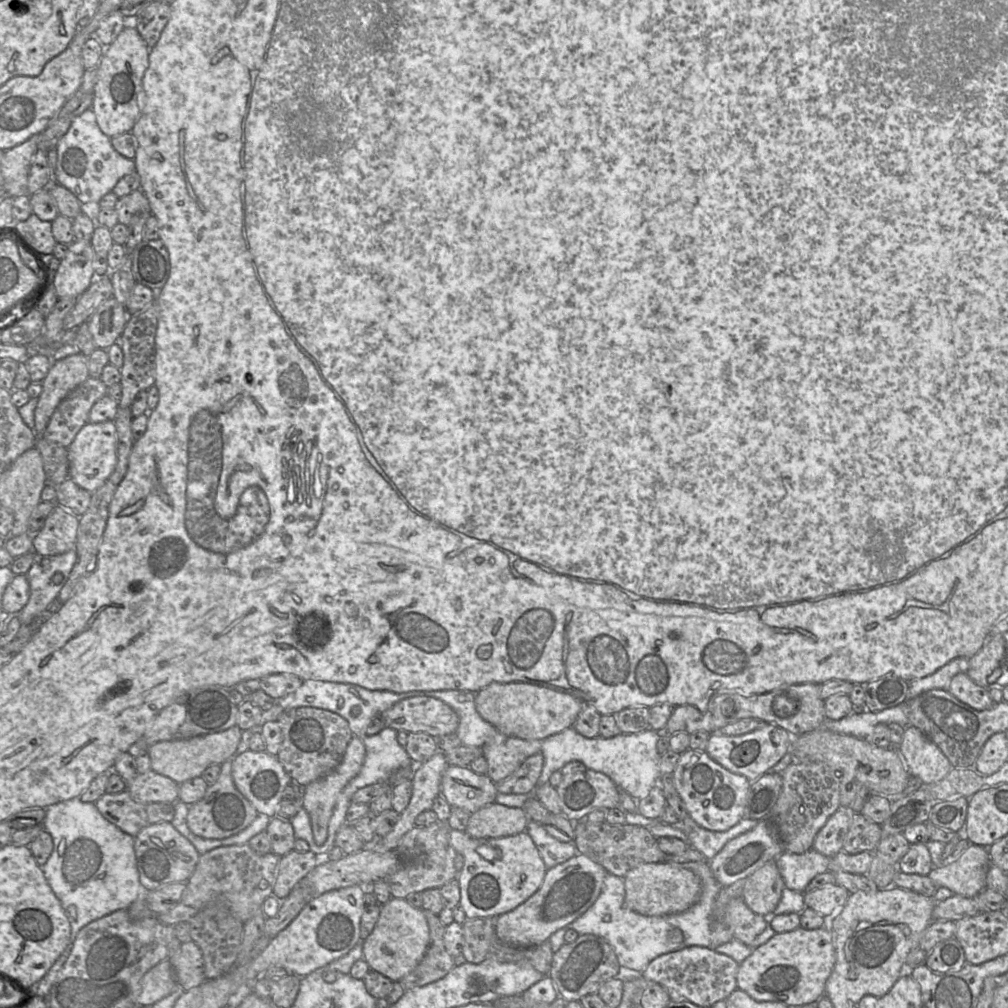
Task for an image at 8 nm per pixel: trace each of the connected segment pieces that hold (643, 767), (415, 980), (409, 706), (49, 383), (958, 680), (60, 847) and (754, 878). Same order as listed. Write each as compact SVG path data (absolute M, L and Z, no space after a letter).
M573 727L567 728L542 741L541 753L544 757L544 765L538 786L549 783L552 773L561 770L565 764L580 761L588 769L607 775L619 789L626 791L634 799L643 799L660 780L658 739L659 735L651 728L632 734L620 733L612 738L601 736L587 738Z
M424 910L424 914L430 929L430 945L416 968L399 980L405 991L438 981L455 966L454 958L448 954L444 945L446 926L432 912Z
M429 696L400 700L379 717L396 731L424 732L433 737L456 733L459 725L459 717L449 705Z
M79 353L52 361L42 383L42 393L35 410L37 435L46 430L49 420L59 403L89 377L88 357Z
M964 671L951 679L947 690L958 700L976 710L988 709L995 704L989 691L976 684Z
M73 798L51 805L45 810L42 826L52 837L53 851L41 868L71 926L66 949L33 988L35 995L47 999L69 957L78 932L94 920L117 910L128 909L137 898L142 897L142 886L136 864L135 837L106 820L95 803Z
M776 860L767 861L744 880L742 898L757 914L770 917L785 888Z

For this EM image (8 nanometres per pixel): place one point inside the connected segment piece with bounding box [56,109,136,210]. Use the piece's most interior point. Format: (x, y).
(88, 166)

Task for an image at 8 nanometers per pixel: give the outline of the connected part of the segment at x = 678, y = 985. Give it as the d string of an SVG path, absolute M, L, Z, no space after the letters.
M689 946L678 951L662 954L653 959L640 974L644 981L663 986L672 1001L687 1000L701 1007L709 1007L726 1000L737 989L739 964L731 957L718 953L714 948Z

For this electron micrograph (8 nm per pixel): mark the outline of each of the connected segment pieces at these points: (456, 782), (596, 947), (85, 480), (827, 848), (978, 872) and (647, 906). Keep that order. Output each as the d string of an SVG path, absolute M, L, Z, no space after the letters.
M448 765L442 775L441 795L452 807L461 808L472 814L480 808L495 802L498 794L496 784L485 775L475 773L471 768Z
M584 934L572 943L564 943L553 953L549 976L557 989L558 997L567 1001L579 1001L584 996L596 994L609 979L622 977L623 971L613 947L604 938Z
M113 421L86 423L68 447L70 478L81 488L93 493L114 472L118 461L117 431Z
M840 807L829 817L825 825L816 834L812 849L831 858L842 851L844 839L848 833L852 810Z
M969 844L955 860L933 867L928 877L937 887L946 887L964 897L975 897L986 888L989 865L988 848Z
M671 862L645 863L631 869L623 878L625 907L644 916L661 916L683 912L700 898L702 883L698 875Z

